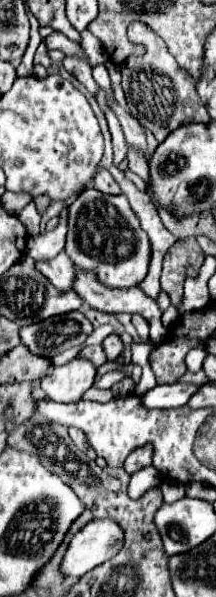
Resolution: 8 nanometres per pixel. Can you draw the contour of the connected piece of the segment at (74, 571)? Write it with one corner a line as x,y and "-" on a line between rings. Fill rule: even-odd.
93,519
71,537
59,571
63,577
79,579
115,557
121,547
123,529
111,519

